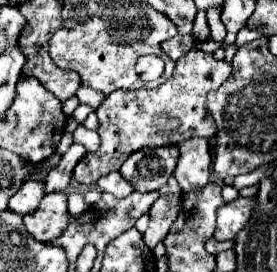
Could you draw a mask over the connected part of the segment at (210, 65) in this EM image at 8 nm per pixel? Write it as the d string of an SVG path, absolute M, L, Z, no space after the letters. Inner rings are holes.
M192 48L180 60L176 60L174 76L168 78L162 86L148 90L116 90L106 96L102 106L96 110L100 128L98 134L102 138L100 150L88 154L74 168L74 178L80 184L92 186L100 176L120 170L122 162L136 150L142 148L162 148L176 146L190 138L212 138L216 134L216 122L206 110L206 94L210 90L218 90L220 84L230 76L232 66L224 60L216 60L212 54Z

